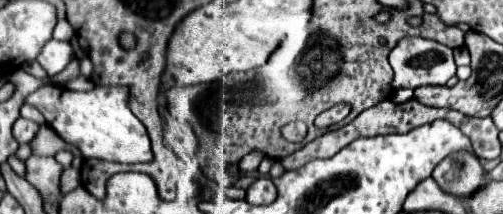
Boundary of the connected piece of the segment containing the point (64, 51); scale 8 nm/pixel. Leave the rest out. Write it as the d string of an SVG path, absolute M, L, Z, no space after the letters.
M49 40L41 54L37 56L37 62L45 68L45 72L49 76L55 76L59 72L63 72L63 68L75 58L73 54L73 48L69 42L63 42L63 40Z

